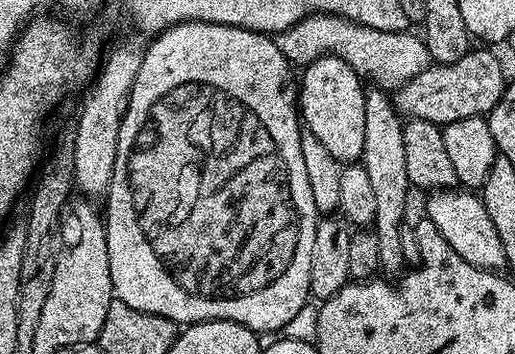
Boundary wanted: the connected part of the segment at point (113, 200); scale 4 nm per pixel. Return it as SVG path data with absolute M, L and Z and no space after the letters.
M178 23L175 27L166 27L158 35L154 36L146 44L143 60L141 61L141 69L137 69L137 77L133 81L127 112L121 121L121 133L117 141L117 161L113 169L111 188L107 190L105 196L105 202L107 202L105 222L107 225L107 244L109 245L109 277L111 278L111 290L114 298L125 301L125 305L133 305L133 309L141 309L145 313L153 313L166 319L172 319L180 325L205 323L209 319L228 319L234 323L245 325L256 333L264 331L282 332L283 326L289 321L293 321L293 317L297 317L297 313L301 313L303 306L309 302L311 294L309 289L309 269L313 261L313 237L315 236L317 212L313 205L313 193L309 189L309 177L305 173L305 161L301 158L302 136L297 75L293 70L293 64L283 56L281 49L277 49L275 40L270 34L262 31L250 31L244 27L230 27L224 23Z

